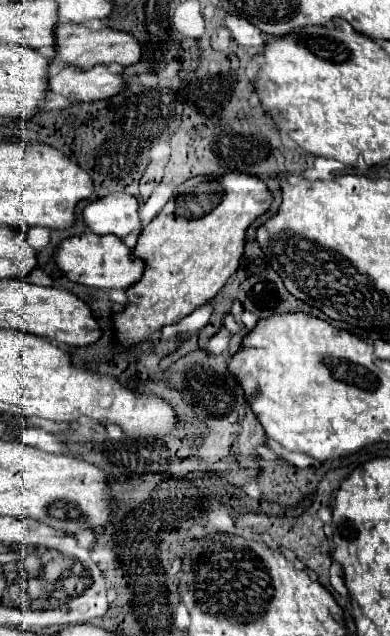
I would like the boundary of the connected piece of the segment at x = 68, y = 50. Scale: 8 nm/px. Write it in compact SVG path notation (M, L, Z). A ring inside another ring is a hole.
M59 23L55 27L53 51L59 61L77 69L91 69L95 65L111 65L111 63L119 63L125 67L125 65L137 63L141 57L141 47L137 39L133 39L131 35L123 31L115 31L115 29L93 31L85 25L75 25L75 23Z

